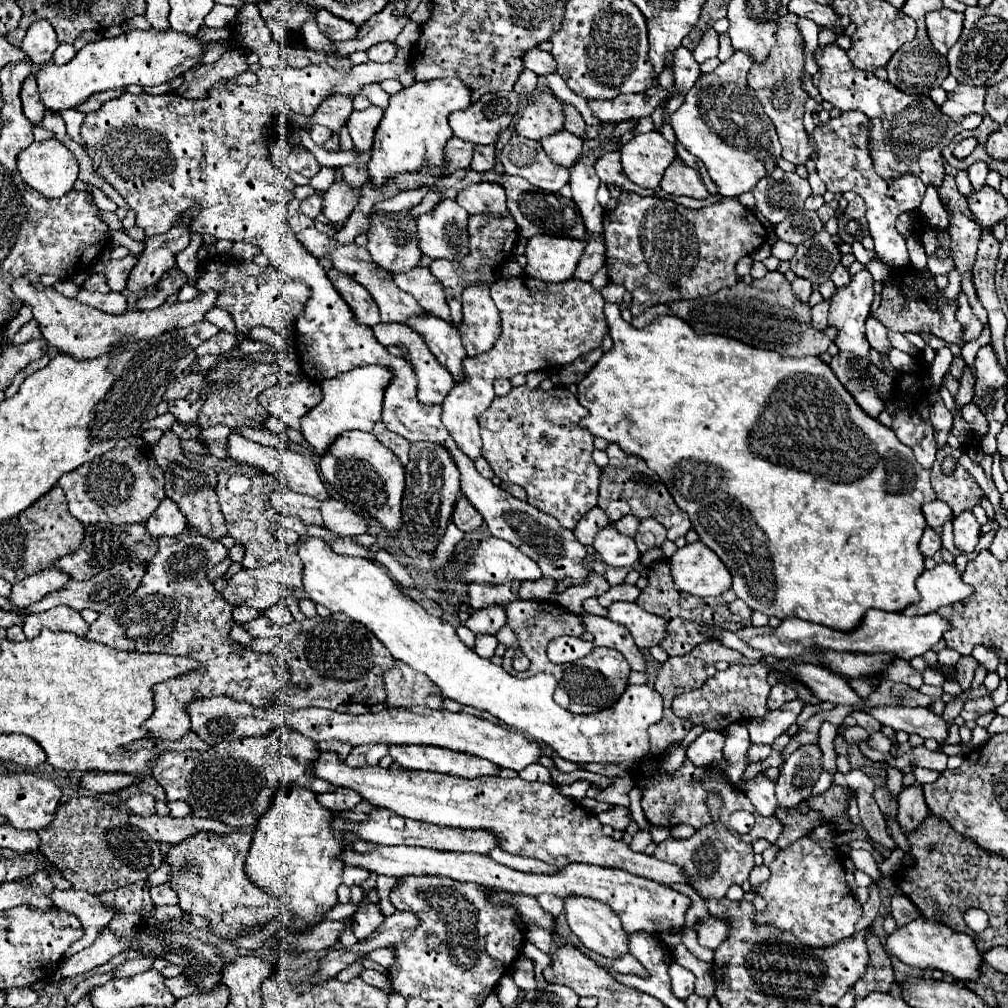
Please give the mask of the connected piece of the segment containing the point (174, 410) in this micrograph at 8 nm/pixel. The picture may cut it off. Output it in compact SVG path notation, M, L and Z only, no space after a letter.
M186 399L170 401L168 403L168 411L176 417L176 421L184 421L184 423L196 423L198 421L200 407L202 407L202 401L200 399L196 403L190 403Z

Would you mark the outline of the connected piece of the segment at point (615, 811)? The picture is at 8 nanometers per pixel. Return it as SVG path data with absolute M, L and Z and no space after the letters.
M612 805L608 811L602 811L596 815L602 825L612 825L618 831L624 831L630 823L630 811L620 805Z

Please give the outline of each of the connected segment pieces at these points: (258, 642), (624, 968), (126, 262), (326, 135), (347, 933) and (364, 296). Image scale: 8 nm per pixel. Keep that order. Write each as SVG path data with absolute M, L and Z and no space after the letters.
M272 637L272 639L254 639L254 651L258 651L258 653L270 653L274 647L276 647L276 643L278 643L278 639L276 637Z
M624 955L624 957L618 957L616 963L614 963L614 971L618 973L632 973L632 975L642 975L644 979L648 979L648 971L646 967L636 961L632 955Z
M126 255L124 259L108 259L108 261L96 261L92 265L94 273L104 273L108 279L108 285L112 287L112 291L122 291L126 287L128 275L134 269L134 265L138 263L140 255Z
M314 125L314 127L312 127L312 141L314 141L316 145L324 145L330 137L332 137L332 131L330 131L330 129L326 129L326 127L322 127L322 125Z
M352 917L344 919L344 929L342 929L342 933L340 933L340 943L342 943L344 947L348 947L348 945L354 945L354 933L352 933Z
M336 269L328 271L328 277L330 277L334 289L350 305L350 309L354 311L358 321L362 321L364 325L370 325L370 327L380 323L380 311L378 311L376 301L372 299L372 295L362 285L358 285L358 281L352 281L350 275L340 273Z

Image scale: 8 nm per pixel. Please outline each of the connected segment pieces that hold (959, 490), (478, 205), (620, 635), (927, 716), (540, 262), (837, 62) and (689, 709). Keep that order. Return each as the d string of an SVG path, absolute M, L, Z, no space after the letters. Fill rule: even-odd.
M946 445L944 449L938 451L938 457L930 469L932 473L932 489L936 493L938 499L946 501L950 505L953 515L959 515L962 511L969 511L980 503L982 497L982 489L976 485L974 477L960 465L956 463L952 475L946 475L942 471L942 461L946 455L952 457L960 457L962 451L960 449L952 449L950 445Z
M474 183L462 189L456 195L456 203L464 207L470 215L474 213L492 213L492 215L508 215L506 209L506 191L498 183Z
M582 611L580 617L582 617L584 631L592 633L594 645L604 645L604 647L612 647L612 649L620 651L634 671L644 671L646 669L644 655L636 647L634 639L630 637L630 633L628 633L628 629L624 625L614 623L614 621L606 619L606 617L590 615L586 611Z
M878 705L878 707L864 707L868 715L878 719L882 725L892 729L902 729L906 733L916 733L924 739L932 737L936 741L944 741L948 735L948 725L942 721L940 715L932 713L930 707L892 707L892 705Z
M536 235L526 245L526 275L546 281L560 283L574 275L574 269L584 253L584 241L552 235Z
M836 43L828 45L820 55L816 55L816 63L822 71L818 91L824 101L832 103L840 111L862 111L872 121L872 141L870 151L874 153L874 165L878 165L880 173L918 173L918 177L928 185L934 183L936 187L944 179L944 159L942 149L962 131L962 125L956 123L952 117L944 115L938 105L928 95L908 95L896 89L890 81L880 81L874 73L866 73L854 69L852 61L848 59L846 51L842 51Z
M766 661L752 663L752 665L742 665L742 663L730 665L726 671L716 673L714 677L708 677L700 689L678 695L672 703L672 709L678 717L690 719L694 725L704 723L708 729L718 729L718 731L722 731L735 719L739 721L743 717L744 719L766 717L770 713L770 709L766 707L766 699L770 693L768 673L770 673L770 665ZM733 713L736 713L736 718Z

